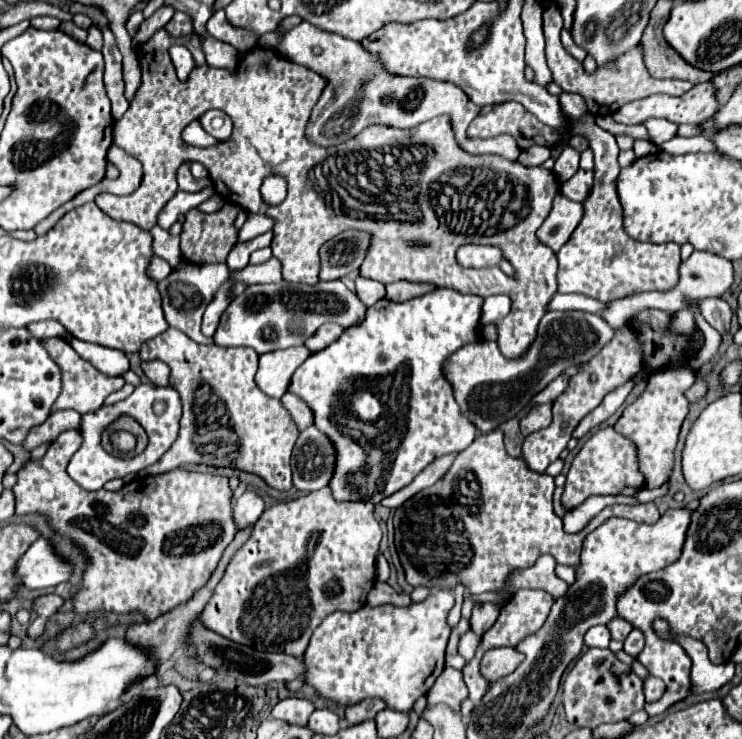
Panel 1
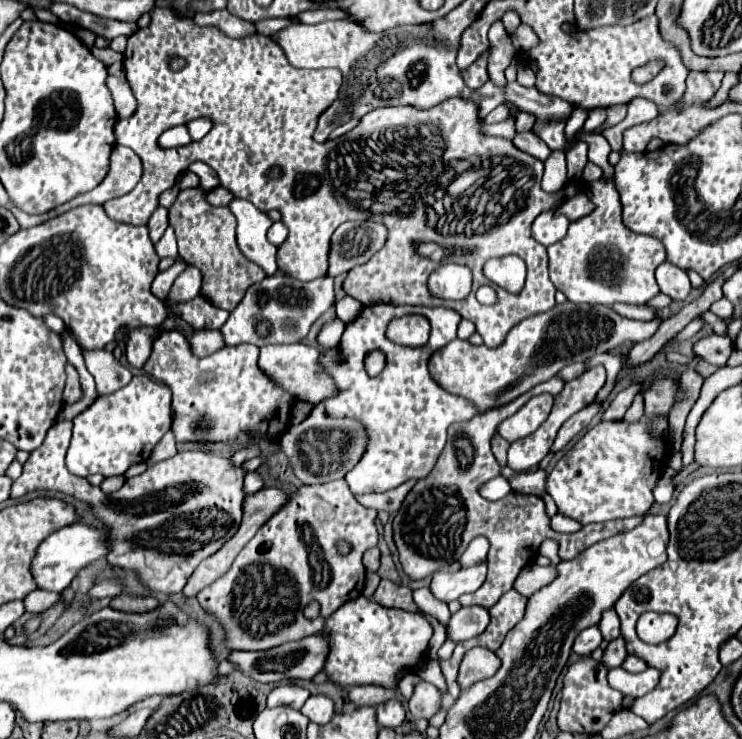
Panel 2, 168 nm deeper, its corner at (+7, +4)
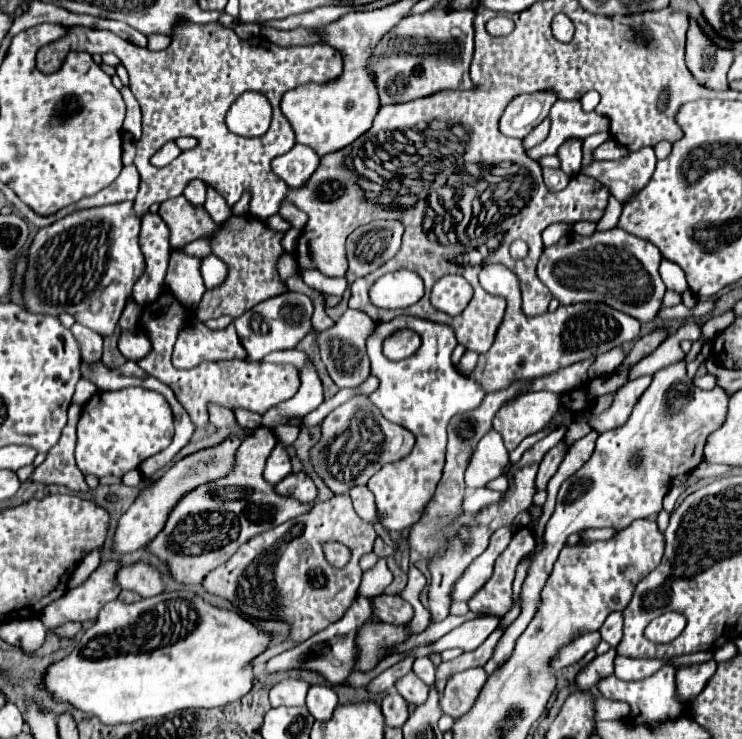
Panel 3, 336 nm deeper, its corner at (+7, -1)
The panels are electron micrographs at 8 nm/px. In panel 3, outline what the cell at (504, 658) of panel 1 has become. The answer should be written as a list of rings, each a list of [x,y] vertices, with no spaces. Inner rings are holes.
[[[482,666],[454,674],[454,678],[450,678],[446,684],[444,698],[440,698],[442,712],[452,718],[466,714],[466,710],[470,710],[470,706],[476,702],[482,686],[486,684],[486,678],[488,676]]]

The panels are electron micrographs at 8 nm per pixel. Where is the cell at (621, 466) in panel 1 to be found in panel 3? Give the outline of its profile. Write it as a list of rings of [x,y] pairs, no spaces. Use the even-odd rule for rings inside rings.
[[[682,360],[658,370],[652,376],[652,384],[640,396],[624,426],[600,434],[590,460],[560,486],[556,510],[546,522],[546,546],[532,560],[522,586],[522,612],[506,628],[494,650],[492,662],[484,666],[488,674],[490,670],[494,670],[494,666],[498,666],[498,662],[504,662],[510,656],[516,638],[530,624],[540,600],[540,590],[550,576],[550,570],[566,538],[586,528],[614,528],[616,532],[620,532],[630,526],[632,520],[658,514],[674,476],[684,472],[688,474],[702,462],[706,438],[724,422],[726,406],[726,390],[718,386],[714,386],[712,390],[700,390],[698,386],[694,386],[686,376],[686,364]]]

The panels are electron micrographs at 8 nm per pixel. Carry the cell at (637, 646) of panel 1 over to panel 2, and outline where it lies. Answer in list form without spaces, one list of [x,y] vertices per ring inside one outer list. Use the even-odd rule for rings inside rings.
[[[618,637],[618,639],[610,641],[608,647],[604,649],[602,663],[604,663],[608,669],[612,669],[612,667],[620,667],[622,661],[626,659],[626,655],[628,655],[628,653],[626,653],[626,643],[624,643],[622,637]]]

